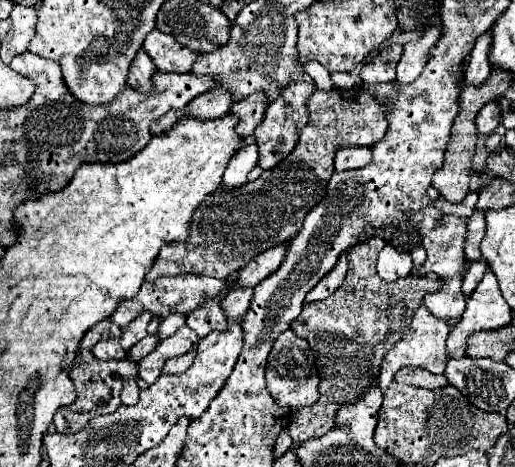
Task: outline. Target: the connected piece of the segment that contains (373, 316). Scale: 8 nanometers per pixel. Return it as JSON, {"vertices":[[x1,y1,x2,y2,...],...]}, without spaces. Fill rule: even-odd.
{"vertices":[[379,238,353,248,349,254,349,270,339,290,335,290,327,300,303,304,303,312,291,322,291,330,305,338,315,352,315,364,321,378,319,400,311,408,291,412,289,434,297,444,327,434,335,426,335,412,339,412,343,404,355,404,367,386,379,382,385,354,411,326,411,318,421,306,423,296,443,286,443,280,439,278,405,276,395,282,381,280,375,272,381,248,383,240]]}

